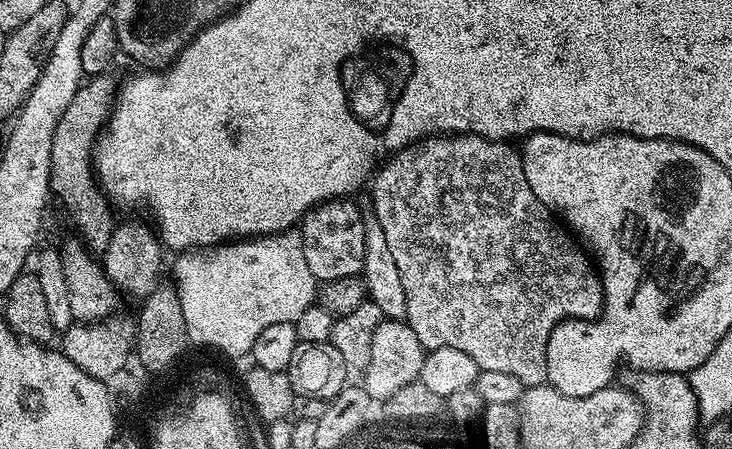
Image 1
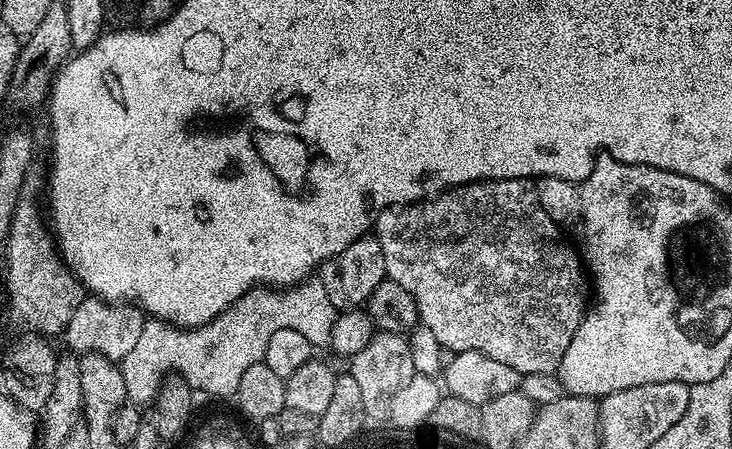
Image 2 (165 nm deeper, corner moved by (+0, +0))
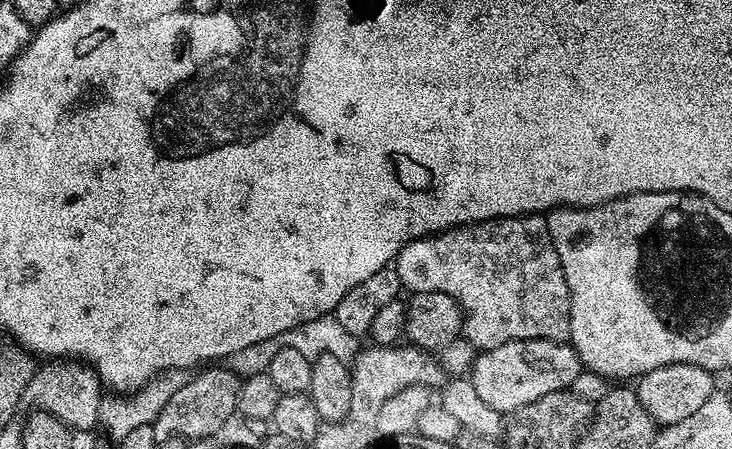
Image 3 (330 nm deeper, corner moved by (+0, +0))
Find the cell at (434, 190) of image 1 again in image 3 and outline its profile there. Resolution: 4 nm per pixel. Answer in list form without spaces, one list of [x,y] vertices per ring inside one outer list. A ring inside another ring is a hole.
[[[543,215],[483,220],[480,224],[457,226],[447,232],[437,232],[435,236],[423,236],[420,240],[410,241],[396,255],[394,267],[400,275],[401,285],[407,291],[409,288],[409,293],[441,292],[450,294],[450,298],[460,303],[464,312],[462,336],[477,350],[487,350],[515,340],[564,342],[570,337],[570,290]]]

